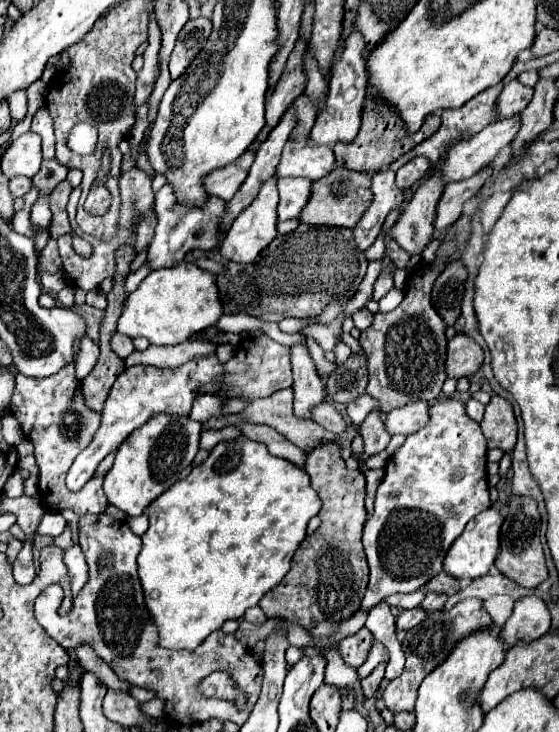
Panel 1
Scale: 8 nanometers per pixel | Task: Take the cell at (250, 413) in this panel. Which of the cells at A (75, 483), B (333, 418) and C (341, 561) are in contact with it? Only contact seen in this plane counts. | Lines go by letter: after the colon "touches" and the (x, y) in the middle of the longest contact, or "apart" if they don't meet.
A: touches (270, 394)
B: touches (322, 427)
C: touches (320, 443)

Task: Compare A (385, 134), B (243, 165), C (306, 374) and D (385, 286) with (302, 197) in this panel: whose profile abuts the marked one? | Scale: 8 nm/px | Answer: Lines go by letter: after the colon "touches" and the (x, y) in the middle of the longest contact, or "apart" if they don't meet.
A: apart
B: apart
C: apart
D: apart

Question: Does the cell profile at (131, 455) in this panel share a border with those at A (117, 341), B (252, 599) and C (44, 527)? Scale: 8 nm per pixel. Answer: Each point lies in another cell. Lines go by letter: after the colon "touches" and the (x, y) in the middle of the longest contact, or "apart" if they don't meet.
A: apart
B: touches (159, 496)
C: apart

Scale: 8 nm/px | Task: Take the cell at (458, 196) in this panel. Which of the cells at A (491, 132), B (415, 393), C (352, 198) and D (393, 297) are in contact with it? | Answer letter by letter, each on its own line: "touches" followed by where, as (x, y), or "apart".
A: touches (470, 175)
B: touches (446, 227)
C: apart
D: apart

